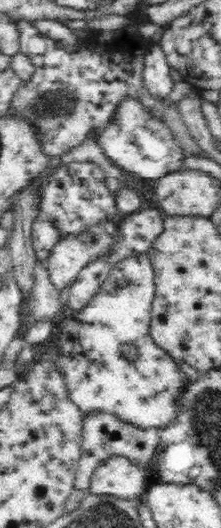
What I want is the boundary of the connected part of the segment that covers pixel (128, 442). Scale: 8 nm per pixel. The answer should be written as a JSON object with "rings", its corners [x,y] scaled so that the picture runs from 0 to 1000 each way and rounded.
{"rings":[[[412,778],[380,790],[380,807],[371,811],[367,864],[357,869],[353,890],[344,898],[344,924],[380,930],[407,920],[412,898],[480,867],[502,862],[566,862],[584,869],[656,881],[656,886],[701,871],[701,862],[719,850],[724,813],[629,809],[620,803],[561,797],[493,778]]]}

